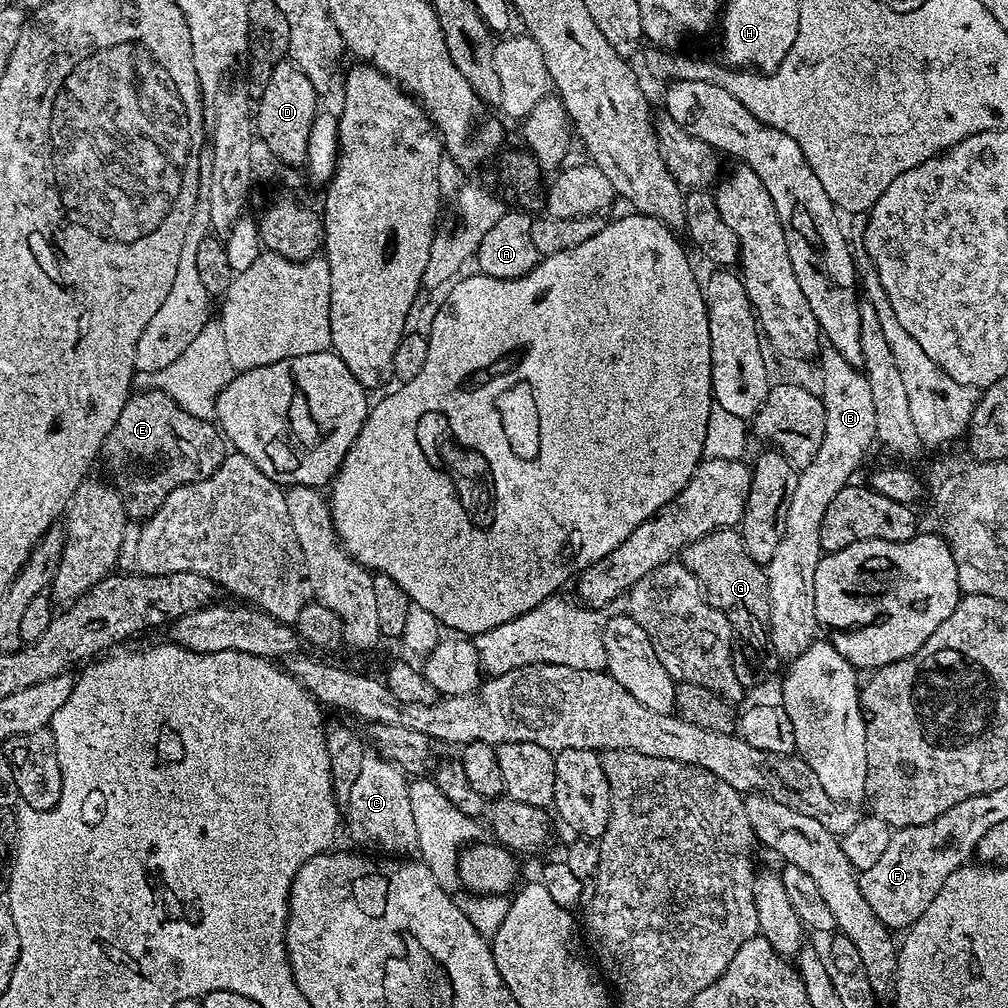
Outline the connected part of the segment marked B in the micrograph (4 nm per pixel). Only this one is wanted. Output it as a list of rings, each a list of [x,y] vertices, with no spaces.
[[[831,346],[821,347],[819,360],[818,392],[824,401],[826,434],[822,446],[818,446],[818,454],[814,454],[814,462],[799,469],[798,487],[794,489],[794,498],[790,498],[790,510],[786,510],[782,542],[778,542],[778,551],[766,566],[770,590],[770,648],[784,662],[791,662],[795,656],[805,652],[818,632],[814,610],[814,570],[818,570],[822,555],[820,531],[826,508],[843,488],[849,487],[851,480],[848,479],[859,470],[868,447],[877,443],[874,398],[870,395],[868,377],[857,365],[846,362],[846,358]]]

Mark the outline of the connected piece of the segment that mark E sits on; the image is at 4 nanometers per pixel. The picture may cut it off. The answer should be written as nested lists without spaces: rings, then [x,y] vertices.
[[[137,391],[128,397],[126,406],[122,406],[122,414],[118,414],[118,422],[114,422],[102,449],[102,464],[104,460],[104,468],[109,472],[107,475],[124,499],[124,508],[129,517],[133,521],[138,520],[137,522],[144,522],[154,515],[166,496],[176,487],[198,482],[214,474],[226,455],[226,441],[212,420],[203,420],[190,414],[181,404],[175,404],[165,392],[151,391]]]

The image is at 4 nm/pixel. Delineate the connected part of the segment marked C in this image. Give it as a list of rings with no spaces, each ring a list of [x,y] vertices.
[[[378,754],[365,755],[362,770],[346,801],[346,824],[348,820],[348,832],[354,843],[369,848],[364,850],[372,854],[385,852],[383,855],[388,858],[404,858],[417,851],[418,826],[414,826],[414,810],[410,810],[409,783],[409,777],[396,765]]]

